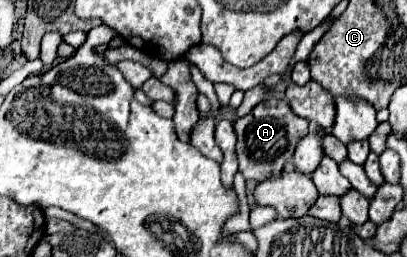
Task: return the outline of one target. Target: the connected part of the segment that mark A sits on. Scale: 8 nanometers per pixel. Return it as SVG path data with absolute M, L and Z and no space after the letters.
M266 98L252 108L250 114L238 118L234 122L234 130L238 136L236 154L238 154L238 170L246 180L264 182L268 178L280 176L284 166L292 160L298 142L308 134L310 122L296 116L286 100Z

